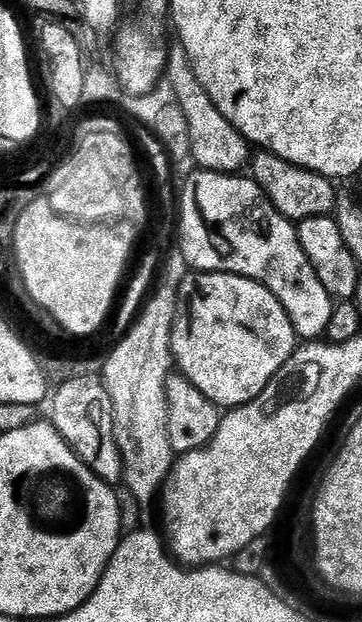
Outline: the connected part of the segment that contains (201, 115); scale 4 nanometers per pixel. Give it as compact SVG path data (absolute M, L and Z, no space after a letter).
M177 43L169 46L166 55L165 80L170 80L170 89L174 92L173 104L178 105L188 121L188 132L191 136L191 155L198 169L207 169L213 173L241 174L250 164L252 146L249 141L220 115L220 111L212 103L208 91L200 87L200 79L196 79L196 71L192 71L192 63L188 63L188 55L184 47Z

